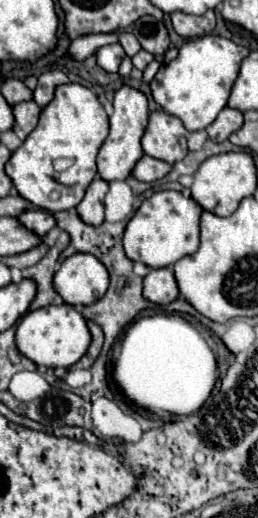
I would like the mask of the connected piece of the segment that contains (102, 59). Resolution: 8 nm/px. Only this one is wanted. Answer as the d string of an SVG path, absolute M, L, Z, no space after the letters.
M108 44L108 46L102 46L98 52L96 52L96 58L98 58L98 66L104 68L106 72L118 72L118 66L124 58L124 48L120 44Z

